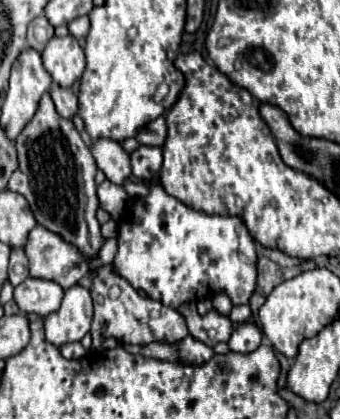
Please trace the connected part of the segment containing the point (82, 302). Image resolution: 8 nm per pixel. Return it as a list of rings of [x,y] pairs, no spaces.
[[[74,285],[66,289],[60,309],[44,319],[46,339],[56,347],[80,341],[90,331],[90,323],[92,323],[90,291],[80,285]]]

